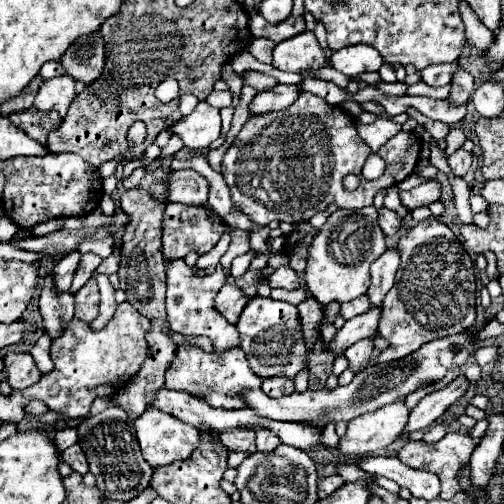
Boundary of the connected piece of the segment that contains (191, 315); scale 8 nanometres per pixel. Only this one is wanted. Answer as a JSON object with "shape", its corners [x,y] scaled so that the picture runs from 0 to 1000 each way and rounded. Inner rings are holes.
{"shape":[[[341,516],[329,520],[329,544],[333,544],[333,587],[329,587],[329,619],[337,631],[337,651],[365,667],[409,667],[417,671],[425,698],[448,698],[456,690],[476,687],[476,667],[468,647],[452,643],[444,627],[437,627],[421,603],[429,591],[429,579],[448,563],[444,536],[429,536],[421,548],[385,548],[385,540],[369,528],[365,516]]]}

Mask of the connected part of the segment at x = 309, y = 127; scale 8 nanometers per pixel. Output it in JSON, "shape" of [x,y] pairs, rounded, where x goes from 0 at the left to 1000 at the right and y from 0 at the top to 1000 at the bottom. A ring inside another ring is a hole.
{"shape":[[[603,183],[587,206],[563,218],[492,234],[464,286],[444,306],[440,349],[456,369],[464,409],[504,444],[528,448],[540,437],[595,444],[611,440],[627,421],[647,417],[659,401],[690,417],[734,409],[746,381],[798,361],[821,341],[833,286],[829,270],[794,262],[750,302],[766,321],[762,349],[726,357],[718,353],[718,329],[738,298],[714,278],[702,234],[675,210],[659,210],[643,194]],[[687,345],[714,349],[714,369],[702,381],[690,381],[679,365]]]}

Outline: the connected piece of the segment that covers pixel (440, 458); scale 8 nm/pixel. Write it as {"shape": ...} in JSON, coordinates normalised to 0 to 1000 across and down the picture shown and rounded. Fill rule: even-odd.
{"shape":[[[893,857],[885,861],[869,881],[841,881],[841,877],[810,877],[802,881],[802,889],[794,893],[790,909],[810,921],[813,929],[821,933],[845,933],[845,937],[857,937],[873,948],[877,956],[877,984],[889,984],[897,992],[901,980],[909,980],[917,968],[909,960],[909,937],[929,921],[933,913],[933,901],[937,893],[952,881],[952,873],[940,873],[937,865],[929,861],[913,861],[913,857]]]}

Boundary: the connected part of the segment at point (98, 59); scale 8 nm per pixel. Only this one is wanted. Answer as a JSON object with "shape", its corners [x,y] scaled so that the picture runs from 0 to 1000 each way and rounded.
{"shape":[[[183,63],[147,79],[119,115],[119,127],[139,155],[167,167],[187,167],[206,139],[206,119],[206,75],[198,71],[198,63]]]}

